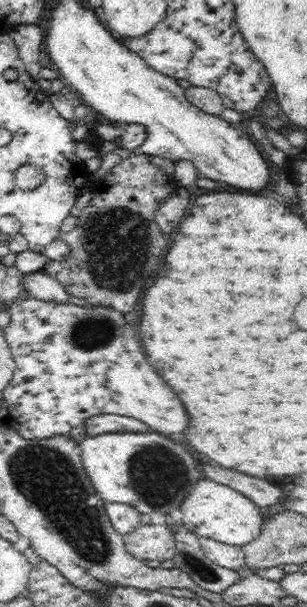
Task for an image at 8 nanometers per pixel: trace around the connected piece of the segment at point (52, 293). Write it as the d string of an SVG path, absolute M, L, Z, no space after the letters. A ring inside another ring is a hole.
M44 271L34 273L22 273L22 289L30 293L30 297L40 301L52 303L68 303L69 293L66 288L58 283L58 280L50 277Z

